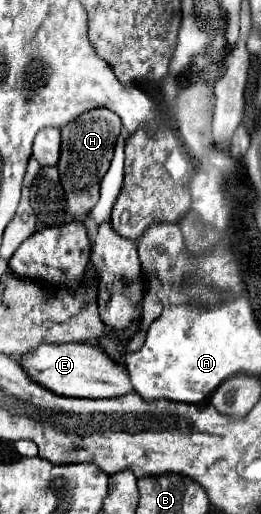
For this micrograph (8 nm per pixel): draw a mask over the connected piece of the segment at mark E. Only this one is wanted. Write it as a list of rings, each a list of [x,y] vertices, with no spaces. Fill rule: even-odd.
[[[87,342],[67,344],[39,344],[29,354],[17,358],[21,370],[39,386],[73,398],[115,398],[133,392],[127,370],[103,354],[101,348]]]

